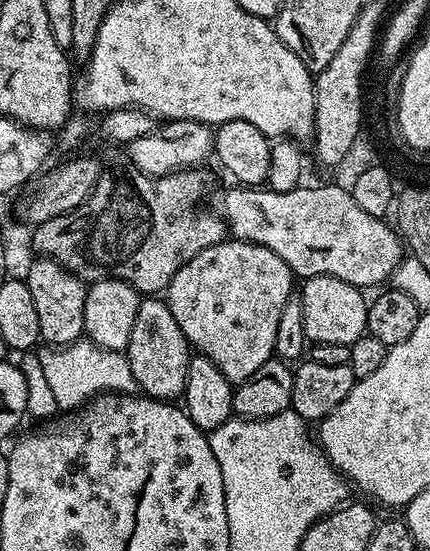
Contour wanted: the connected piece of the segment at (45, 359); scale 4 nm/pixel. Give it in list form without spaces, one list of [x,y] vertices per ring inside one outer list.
[[[81,339],[63,349],[43,348],[38,355],[42,371],[49,382],[57,408],[74,409],[101,392],[137,394],[137,380],[130,370],[130,363],[123,352],[110,352],[98,348],[92,341]]]

